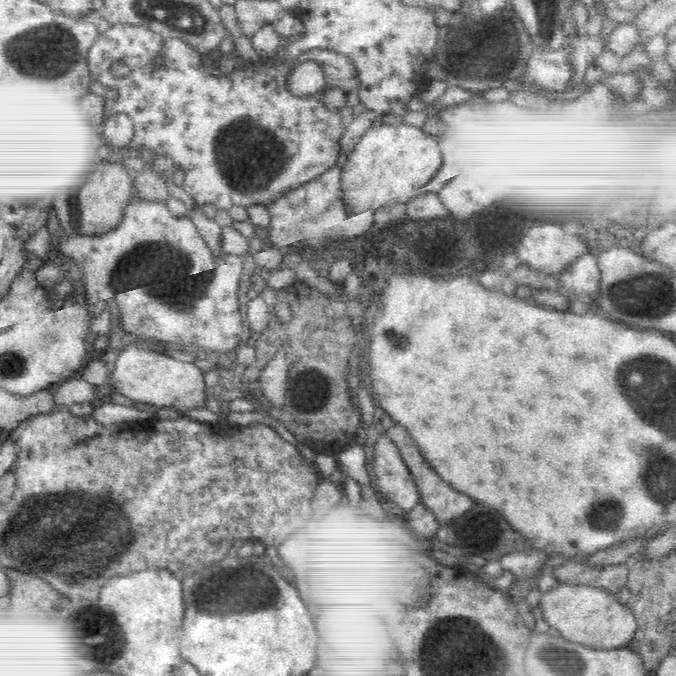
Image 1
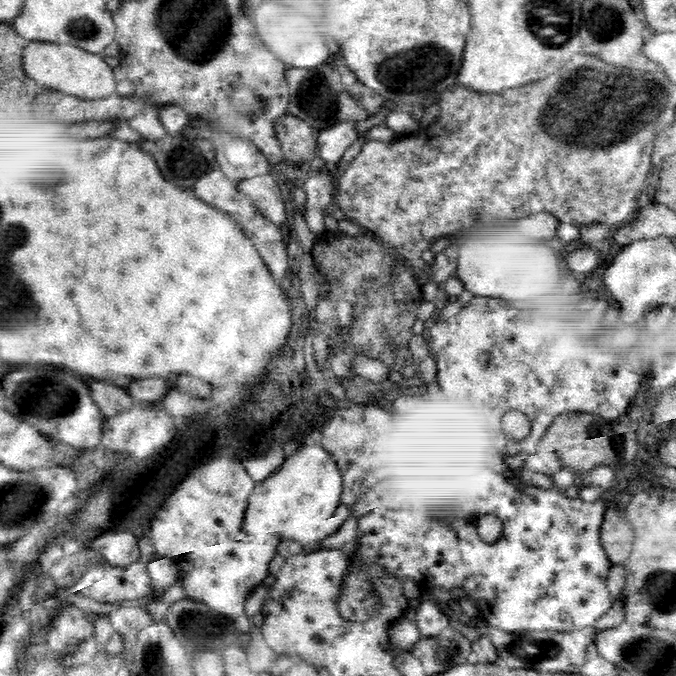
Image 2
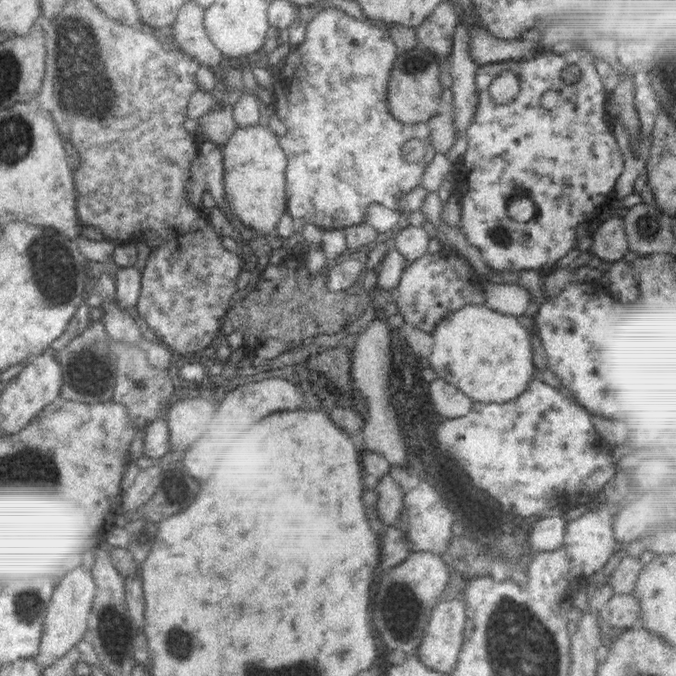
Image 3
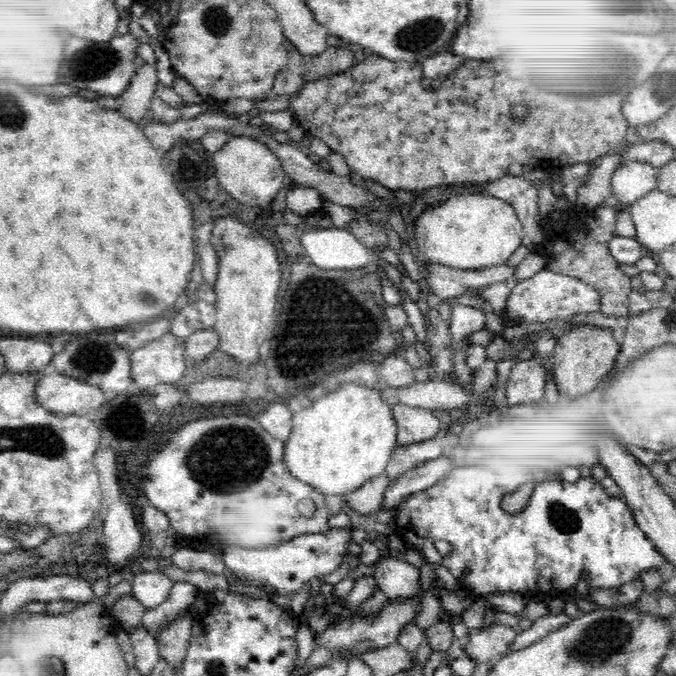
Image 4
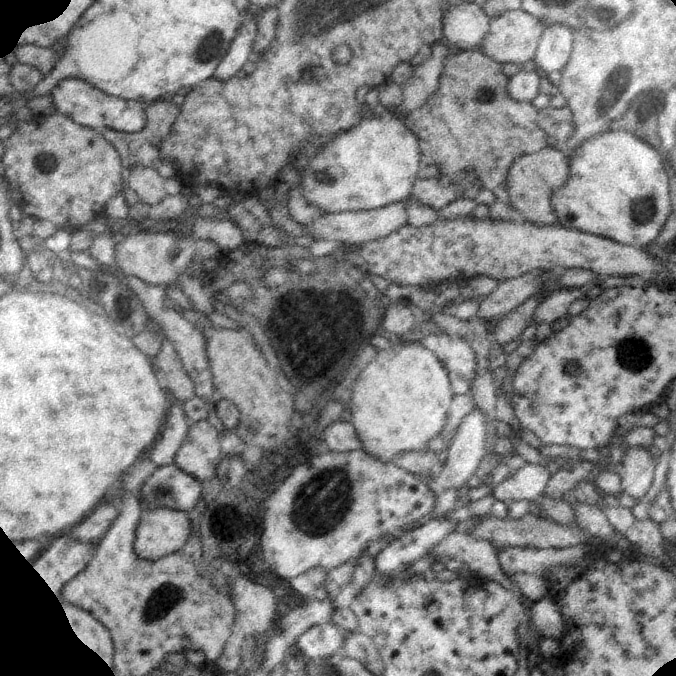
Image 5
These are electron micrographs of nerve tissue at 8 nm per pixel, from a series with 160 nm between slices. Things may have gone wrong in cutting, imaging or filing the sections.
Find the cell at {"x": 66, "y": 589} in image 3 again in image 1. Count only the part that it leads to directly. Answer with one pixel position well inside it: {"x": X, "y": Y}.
{"x": 584, "y": 614}

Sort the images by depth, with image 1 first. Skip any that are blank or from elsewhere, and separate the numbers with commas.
1, 2, 3, 4, 5

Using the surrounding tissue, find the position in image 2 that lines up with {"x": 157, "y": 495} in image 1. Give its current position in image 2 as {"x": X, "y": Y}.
{"x": 506, "y": 162}

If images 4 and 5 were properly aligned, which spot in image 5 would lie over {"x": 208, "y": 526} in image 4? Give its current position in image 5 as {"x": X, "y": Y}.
{"x": 349, "y": 566}

